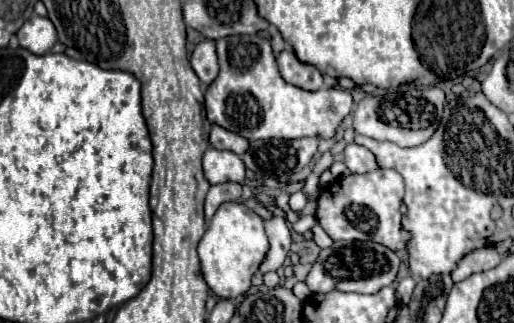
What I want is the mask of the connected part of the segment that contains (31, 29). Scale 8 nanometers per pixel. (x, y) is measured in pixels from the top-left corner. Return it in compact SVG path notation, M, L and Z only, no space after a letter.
M30 16L24 26L20 28L20 32L16 34L18 42L22 48L34 52L34 54L46 54L50 52L50 48L56 44L58 36L56 36L56 28L50 22L50 18L42 18L42 16Z

